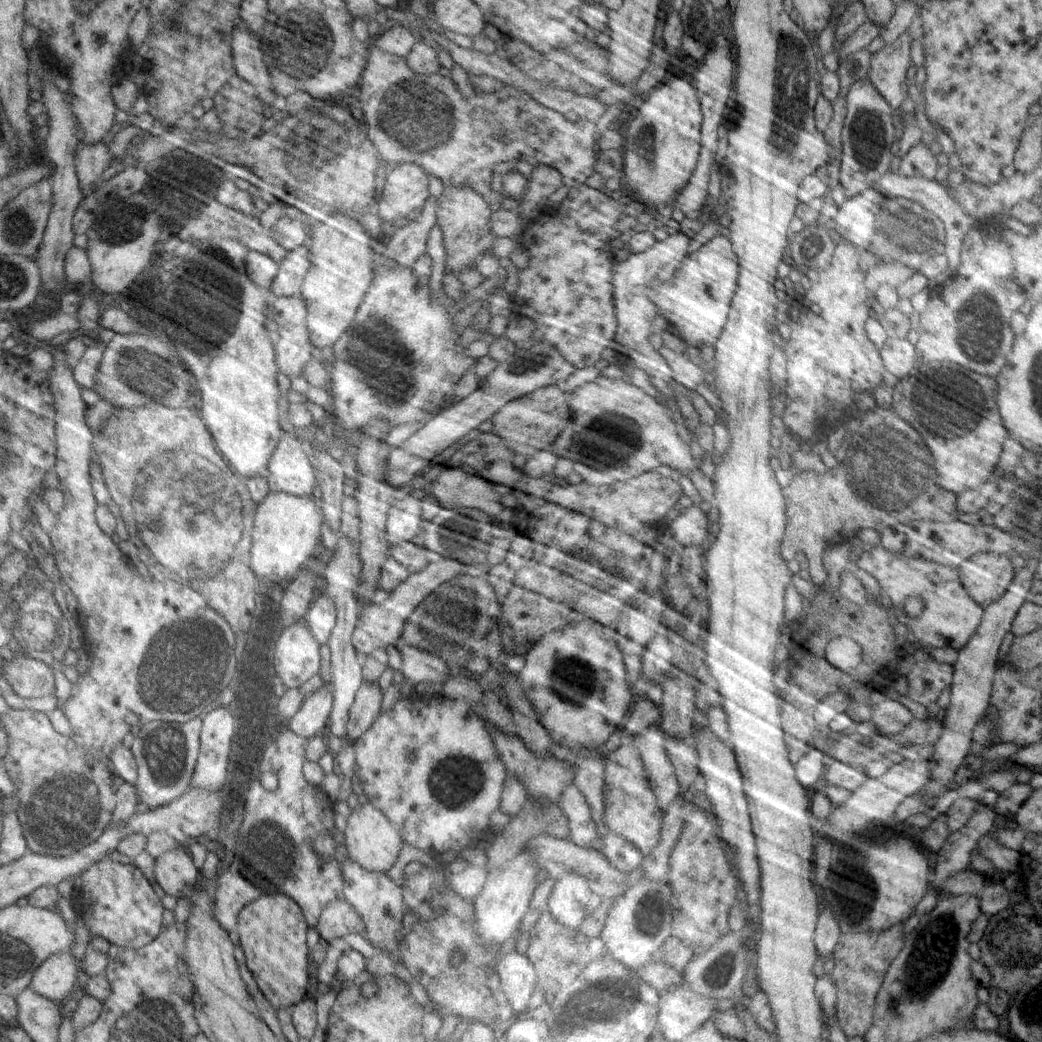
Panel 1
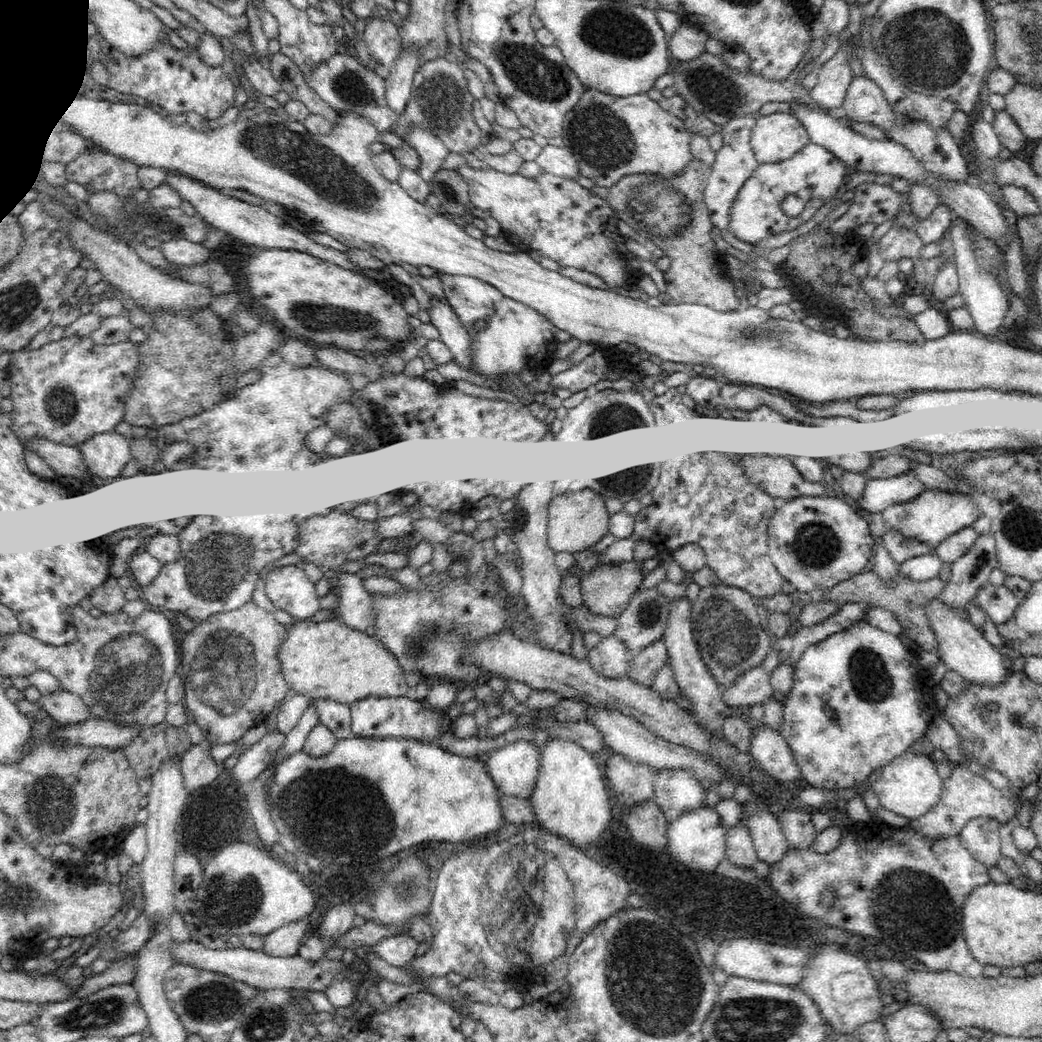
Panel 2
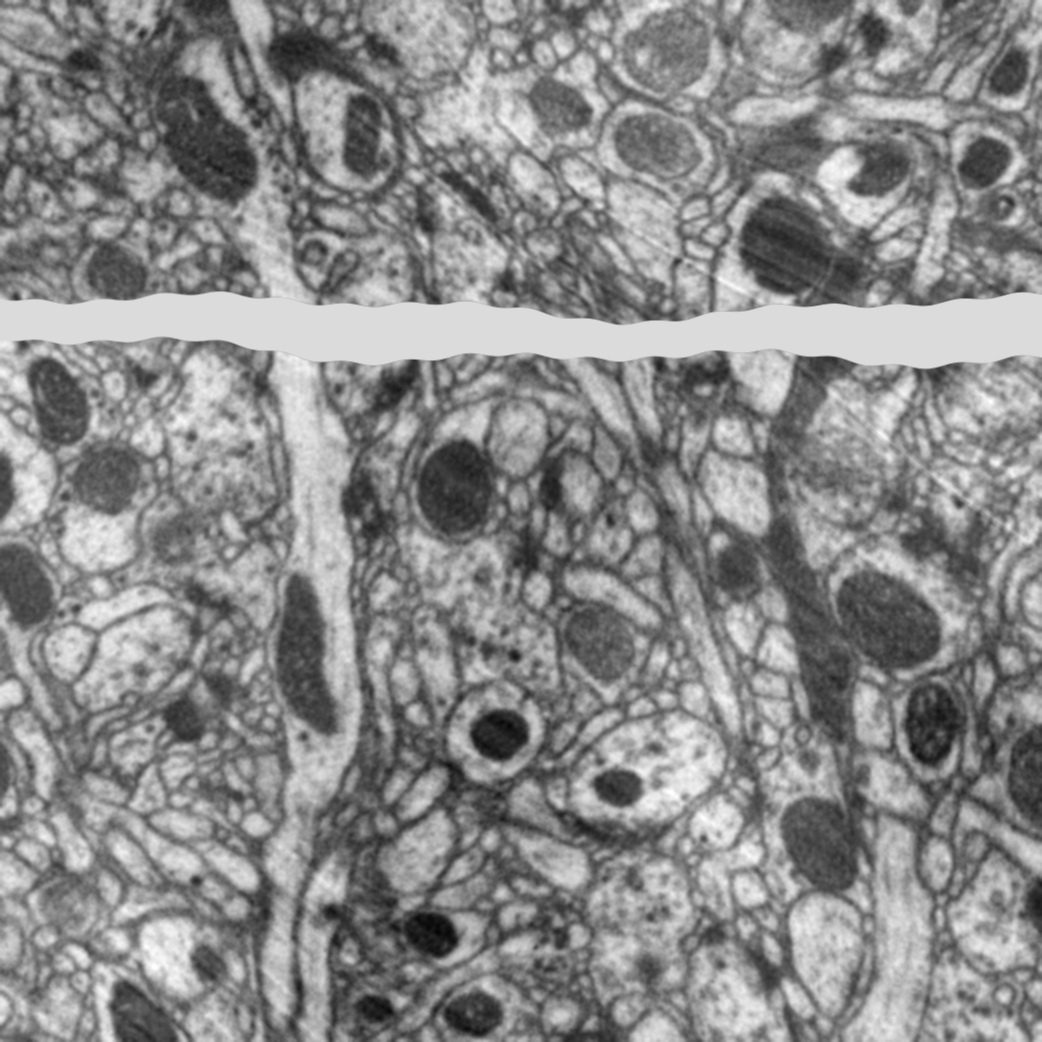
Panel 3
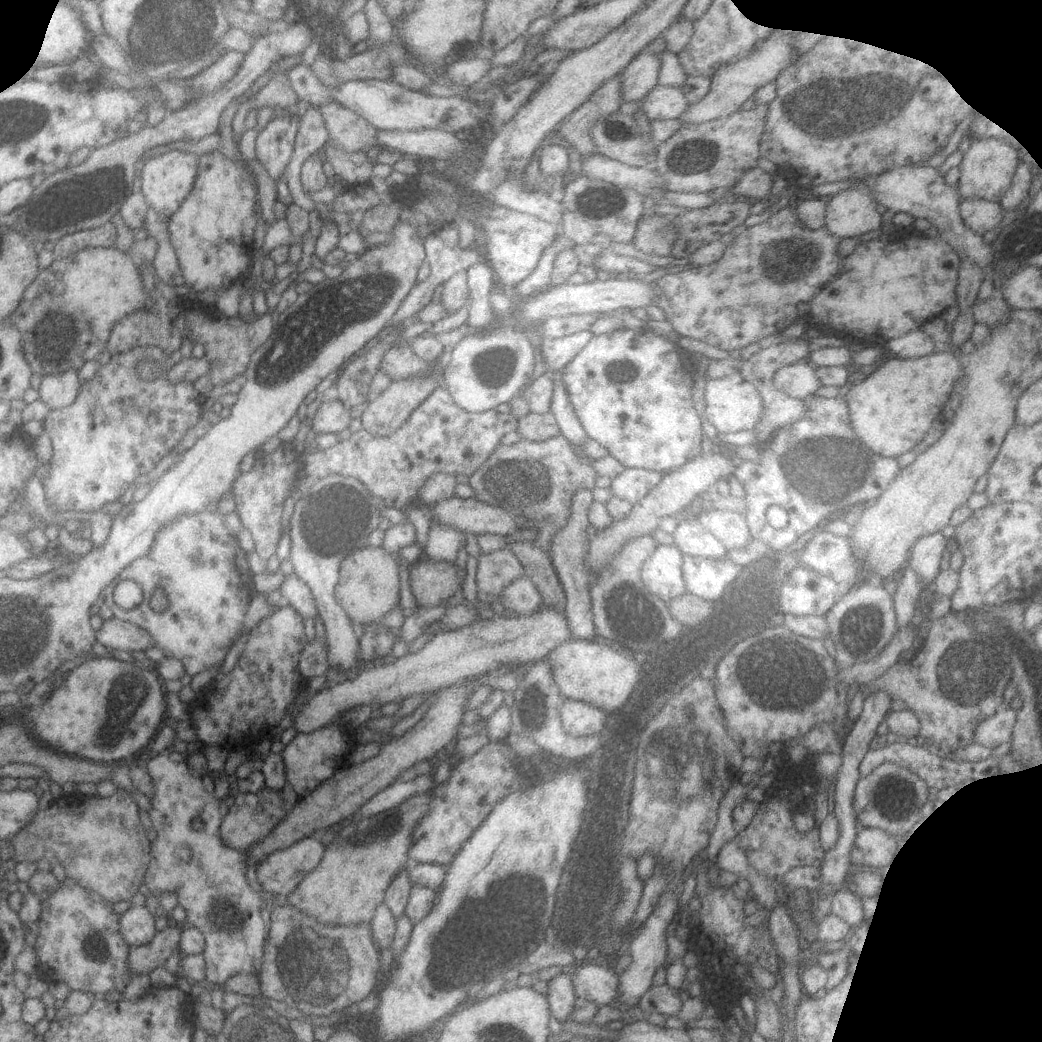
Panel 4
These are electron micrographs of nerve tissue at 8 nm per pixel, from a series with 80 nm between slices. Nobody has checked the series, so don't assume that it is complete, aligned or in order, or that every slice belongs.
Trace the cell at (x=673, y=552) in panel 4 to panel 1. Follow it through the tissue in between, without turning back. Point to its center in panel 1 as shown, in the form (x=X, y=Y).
(x=320, y=619)

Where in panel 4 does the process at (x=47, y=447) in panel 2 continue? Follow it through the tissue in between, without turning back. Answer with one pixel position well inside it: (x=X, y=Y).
(x=142, y=958)

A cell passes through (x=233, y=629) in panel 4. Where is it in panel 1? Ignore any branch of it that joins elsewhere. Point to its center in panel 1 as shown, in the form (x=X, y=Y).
(x=695, y=302)

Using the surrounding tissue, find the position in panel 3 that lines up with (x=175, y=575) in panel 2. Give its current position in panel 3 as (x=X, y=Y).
(x=569, y=76)

